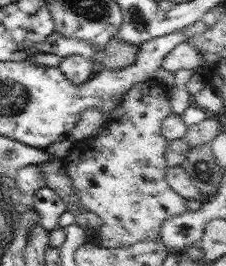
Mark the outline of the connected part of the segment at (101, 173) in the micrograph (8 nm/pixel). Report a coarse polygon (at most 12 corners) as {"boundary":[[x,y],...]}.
{"boundary":[[131,87],[65,170],[100,245],[159,240],[166,180],[170,94]]}

